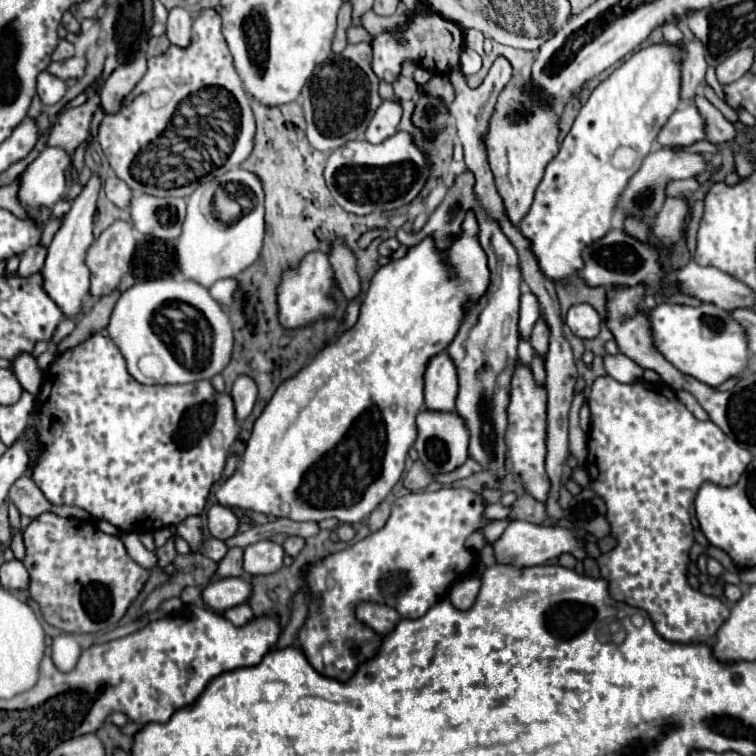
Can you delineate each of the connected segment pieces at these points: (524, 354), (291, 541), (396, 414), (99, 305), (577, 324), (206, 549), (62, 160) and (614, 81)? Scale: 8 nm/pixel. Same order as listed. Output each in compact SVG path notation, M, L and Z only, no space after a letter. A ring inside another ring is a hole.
M521 341L519 343L519 365L523 365L523 367L529 367L531 365L531 361L533 361L533 351L531 351L531 345L529 345L529 341Z
M287 537L283 543L283 551L285 551L285 555L295 557L303 549L303 545L305 545L305 541L301 537Z
M467 213L467 219L463 223L463 233L459 235L459 239L451 245L451 249L447 253L439 253L433 247L431 239L423 239L417 247L411 247L409 253L403 259L391 261L389 265L381 267L369 285L369 291L363 297L361 303L361 315L359 321L347 329L343 335L339 335L333 343L325 345L297 375L293 375L291 379L283 381L275 395L271 397L271 401L265 405L263 413L257 417L251 437L249 437L249 445L241 457L241 463L237 467L237 471L227 477L227 479L219 479L215 485L215 503L223 505L223 507L235 507L235 509L249 509L249 511L257 511L257 513L265 513L265 515L275 515L275 517L289 517L293 521L321 521L321 519L337 519L341 523L359 523L365 521L371 511L375 507L379 507L381 501L385 501L385 497L391 493L391 489L399 483L403 471L405 471L405 461L407 461L407 453L413 447L415 439L417 439L417 427L415 427L415 415L423 409L423 371L427 361L445 351L445 347L453 341L459 325L461 325L461 317L463 317L463 303L469 299L477 299L481 297L481 293L487 289L489 283L489 269L487 269L487 257L483 253L483 249L479 247L477 241L477 221L473 217L473 213Z
M113 291L111 295L103 295L97 301L93 301L91 307L87 307L83 319L77 321L77 327L73 329L73 333L57 345L57 353L63 353L65 349L71 349L71 347L83 343L91 335L95 335L101 329L105 329L107 323L109 323L111 311L113 311L113 307L117 303L117 299L119 299L119 291Z
M581 303L581 305L575 305L569 309L565 323L573 331L573 335L577 335L579 339L595 339L599 335L601 317L597 315L597 311L591 305Z
M209 539L209 541L201 543L201 553L207 555L209 559L213 559L213 561L221 561L225 557L225 553L227 553L227 547L219 539Z
M45 147L21 177L21 205L51 207L63 199L63 193L67 189L67 185L63 185L65 171L71 167L71 161L73 157L65 149Z
M655 43L637 53L633 53L621 67L617 67L605 81L601 81L587 103L581 107L579 115L567 137L563 139L557 157L547 165L545 175L535 191L535 201L529 213L523 217L519 231L531 243L531 253L539 263L539 271L543 277L553 283L567 283L567 279L575 277L583 269L583 247L591 247L611 231L611 217L619 203L619 195L623 195L623 187L627 187L631 175L639 171L643 159L653 147L657 133L661 131L663 123L673 115L679 105L679 79L681 79L681 65L687 57L685 43ZM619 149L631 149L635 161L631 167L617 167L615 153Z

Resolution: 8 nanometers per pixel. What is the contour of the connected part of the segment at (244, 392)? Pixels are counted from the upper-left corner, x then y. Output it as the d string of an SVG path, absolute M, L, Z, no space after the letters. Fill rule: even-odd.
M241 375L233 383L231 397L233 397L233 403L235 403L235 419L237 419L237 423L243 423L245 417L251 413L251 409L255 405L257 385L249 377Z

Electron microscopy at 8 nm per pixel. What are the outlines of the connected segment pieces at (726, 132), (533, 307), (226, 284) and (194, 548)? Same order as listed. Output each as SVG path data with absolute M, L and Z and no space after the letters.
M695 97L695 105L707 123L707 141L711 141L715 145L723 145L723 143L731 143L735 139L737 129L733 127L733 123L729 123L721 115L721 111L717 111L705 97Z
M531 291L523 293L521 295L521 311L519 311L519 337L521 339L529 339L531 329L539 317L541 317L541 313L539 313L539 303L537 303L535 295Z
M219 279L209 287L209 293L211 293L211 297L215 301L219 301L223 305L229 305L231 303L231 295L233 295L235 289L237 289L237 281L235 279Z
M189 517L185 519L183 523L177 525L177 535L181 535L189 547L191 547L191 553L197 553L199 551L199 543L201 543L201 517Z

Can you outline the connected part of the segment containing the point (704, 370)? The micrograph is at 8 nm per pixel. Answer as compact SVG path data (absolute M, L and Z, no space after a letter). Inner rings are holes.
M661 303L651 313L655 347L663 357L675 365L681 373L699 379L711 387L717 387L733 377L743 377L749 371L749 341L745 329L731 317L731 311L701 303L699 307Z

